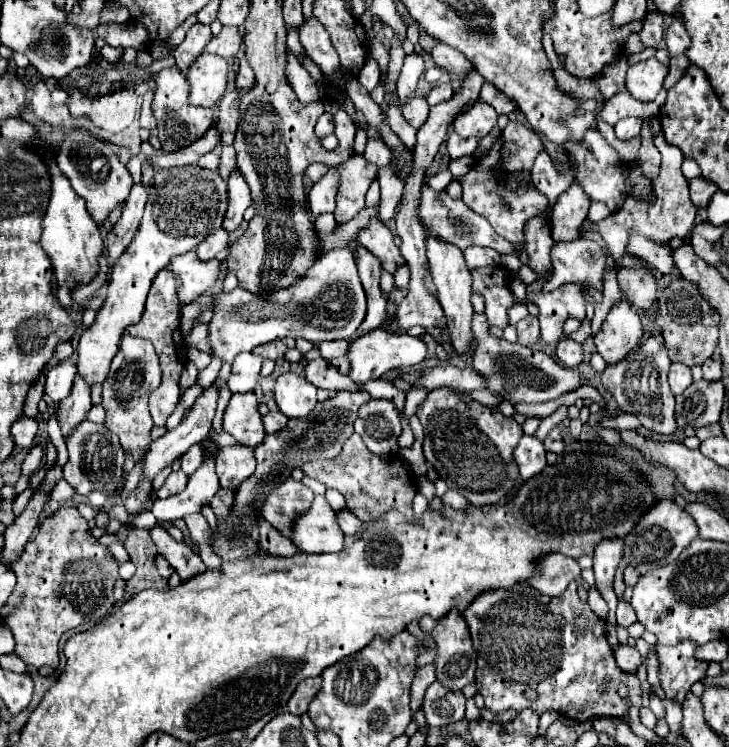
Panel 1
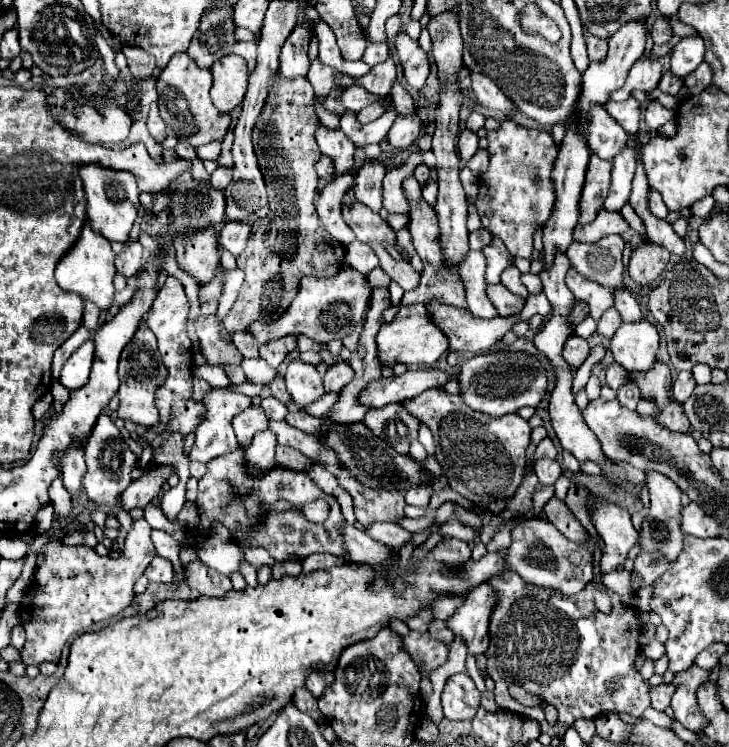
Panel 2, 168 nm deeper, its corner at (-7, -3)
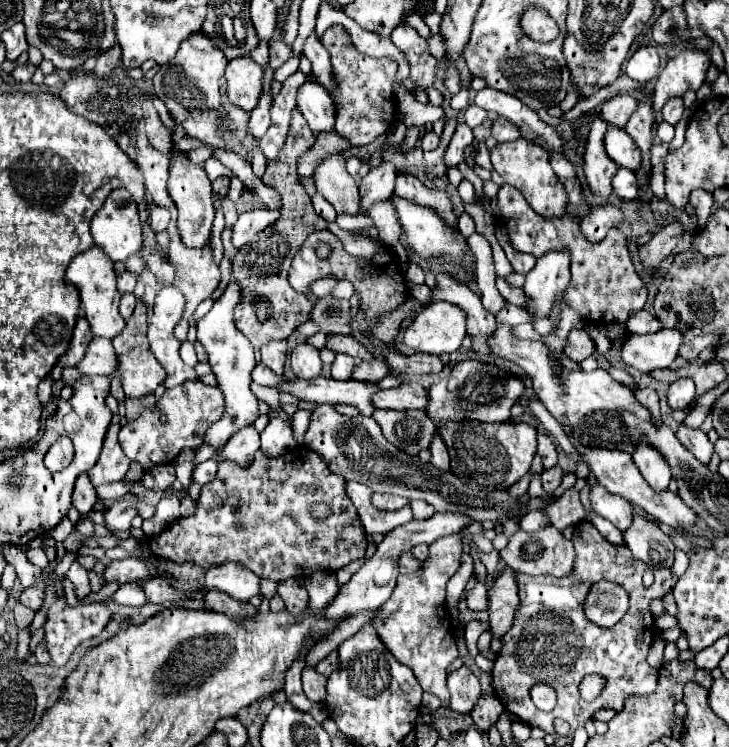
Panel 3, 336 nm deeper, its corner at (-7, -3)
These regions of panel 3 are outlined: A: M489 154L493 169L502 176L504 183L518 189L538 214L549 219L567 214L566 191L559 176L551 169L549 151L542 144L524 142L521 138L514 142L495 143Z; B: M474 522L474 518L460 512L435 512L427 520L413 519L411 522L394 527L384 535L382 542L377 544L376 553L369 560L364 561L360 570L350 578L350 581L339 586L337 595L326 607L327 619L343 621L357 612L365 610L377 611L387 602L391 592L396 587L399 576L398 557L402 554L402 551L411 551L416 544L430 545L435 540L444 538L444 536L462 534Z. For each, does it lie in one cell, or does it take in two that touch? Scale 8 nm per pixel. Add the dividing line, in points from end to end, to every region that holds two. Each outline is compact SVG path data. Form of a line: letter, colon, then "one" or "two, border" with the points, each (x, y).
A: one
B: one

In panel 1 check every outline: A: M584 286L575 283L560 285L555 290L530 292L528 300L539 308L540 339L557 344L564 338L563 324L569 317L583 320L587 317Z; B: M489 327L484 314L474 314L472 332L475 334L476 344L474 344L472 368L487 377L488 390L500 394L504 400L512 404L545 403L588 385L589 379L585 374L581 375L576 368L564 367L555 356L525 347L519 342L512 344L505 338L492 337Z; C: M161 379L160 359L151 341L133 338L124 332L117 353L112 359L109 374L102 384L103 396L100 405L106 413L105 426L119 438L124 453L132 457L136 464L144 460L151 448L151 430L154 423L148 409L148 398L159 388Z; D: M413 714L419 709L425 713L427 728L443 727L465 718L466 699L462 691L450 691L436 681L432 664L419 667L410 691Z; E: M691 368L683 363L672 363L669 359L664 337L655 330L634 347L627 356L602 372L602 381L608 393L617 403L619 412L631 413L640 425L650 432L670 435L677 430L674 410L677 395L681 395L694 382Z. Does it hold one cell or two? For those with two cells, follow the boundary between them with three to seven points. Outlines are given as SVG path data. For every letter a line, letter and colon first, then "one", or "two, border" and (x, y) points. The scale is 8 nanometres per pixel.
A: one
B: one
C: one
D: two, border (435, 679), (424, 690), (420, 704), (421, 707)
E: two, border (672, 363), (668, 368), (667, 383), (676, 395)

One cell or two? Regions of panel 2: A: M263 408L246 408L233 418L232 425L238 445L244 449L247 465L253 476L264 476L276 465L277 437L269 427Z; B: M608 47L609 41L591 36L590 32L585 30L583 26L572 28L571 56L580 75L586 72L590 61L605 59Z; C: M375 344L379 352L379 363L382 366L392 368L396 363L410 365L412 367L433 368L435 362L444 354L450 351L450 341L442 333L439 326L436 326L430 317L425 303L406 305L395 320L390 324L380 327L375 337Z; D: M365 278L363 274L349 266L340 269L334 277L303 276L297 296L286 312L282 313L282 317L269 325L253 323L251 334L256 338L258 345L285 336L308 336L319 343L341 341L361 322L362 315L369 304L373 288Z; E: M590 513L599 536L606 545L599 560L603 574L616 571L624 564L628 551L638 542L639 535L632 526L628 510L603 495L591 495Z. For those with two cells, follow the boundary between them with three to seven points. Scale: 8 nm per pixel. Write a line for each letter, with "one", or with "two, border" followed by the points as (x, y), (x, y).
A: two, border (269, 427), (258, 431), (250, 442), (242, 448)
B: two, border (584, 29), (583, 36), (586, 44), (586, 53), (591, 60)
C: one
D: one
E: one

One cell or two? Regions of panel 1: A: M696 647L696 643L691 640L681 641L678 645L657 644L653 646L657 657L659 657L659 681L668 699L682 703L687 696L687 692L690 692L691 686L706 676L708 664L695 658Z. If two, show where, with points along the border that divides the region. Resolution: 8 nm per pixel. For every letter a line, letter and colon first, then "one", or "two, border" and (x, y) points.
A: one

